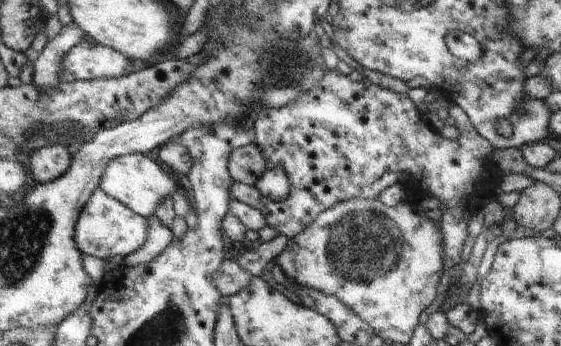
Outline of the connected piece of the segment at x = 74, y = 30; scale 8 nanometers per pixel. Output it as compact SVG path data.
M71 22L61 28L61 32L43 48L39 60L35 62L35 84L43 90L49 92L59 84L59 70L63 68L61 56L67 56L77 44L83 42L83 36L87 32Z

